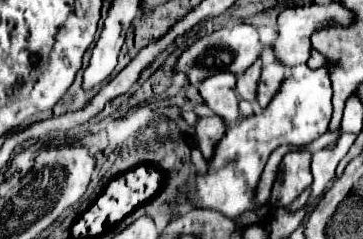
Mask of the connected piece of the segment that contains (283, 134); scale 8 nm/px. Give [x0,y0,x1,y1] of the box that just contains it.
[190,64,332,218]

